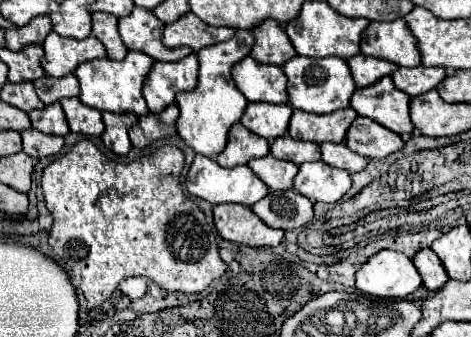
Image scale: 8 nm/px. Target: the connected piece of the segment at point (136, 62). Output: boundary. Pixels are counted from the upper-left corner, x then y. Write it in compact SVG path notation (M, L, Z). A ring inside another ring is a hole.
M129 51L123 61L113 61L113 59L107 59L107 57L85 61L75 71L79 85L81 85L79 99L85 105L95 107L99 111L147 115L149 109L147 109L145 99L141 95L141 85L143 85L145 73L149 71L151 65L153 65L153 59L149 59L149 57L145 57L145 53L137 53L137 51Z

